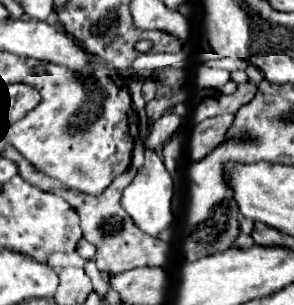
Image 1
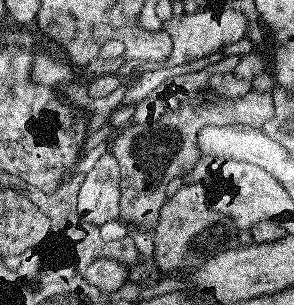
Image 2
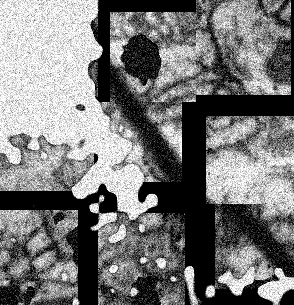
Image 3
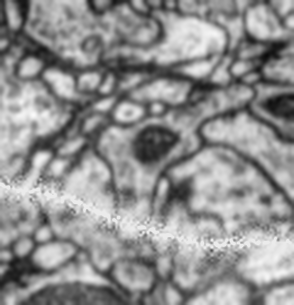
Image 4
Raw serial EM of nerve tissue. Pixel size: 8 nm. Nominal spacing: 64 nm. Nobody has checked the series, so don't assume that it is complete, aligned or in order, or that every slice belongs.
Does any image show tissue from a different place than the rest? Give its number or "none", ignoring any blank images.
none

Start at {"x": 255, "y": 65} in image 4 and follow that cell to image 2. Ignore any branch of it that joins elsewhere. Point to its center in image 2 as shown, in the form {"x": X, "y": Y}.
{"x": 249, "y": 68}

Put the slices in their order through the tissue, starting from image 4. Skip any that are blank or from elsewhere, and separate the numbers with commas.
4, 2, 3, 1

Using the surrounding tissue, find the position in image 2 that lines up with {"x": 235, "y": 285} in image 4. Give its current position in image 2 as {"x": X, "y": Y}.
{"x": 225, "y": 284}

